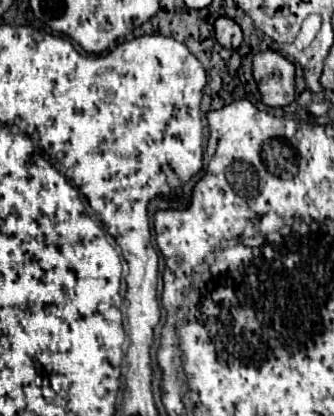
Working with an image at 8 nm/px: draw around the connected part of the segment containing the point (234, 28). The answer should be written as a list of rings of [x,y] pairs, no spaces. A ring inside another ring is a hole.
[[[220,17],[214,23],[214,31],[216,31],[216,39],[222,47],[226,47],[226,49],[238,49],[240,47],[242,31],[240,31],[236,21],[232,21],[228,17]]]

